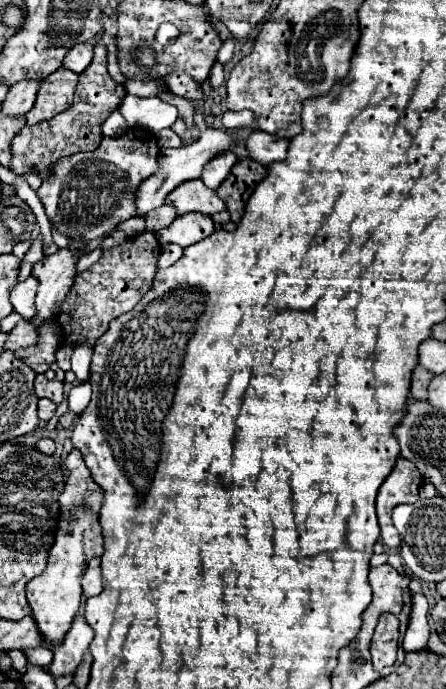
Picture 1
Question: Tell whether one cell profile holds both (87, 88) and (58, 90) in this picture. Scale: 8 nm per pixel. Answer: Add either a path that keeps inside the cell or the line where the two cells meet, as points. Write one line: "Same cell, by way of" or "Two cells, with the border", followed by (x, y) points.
Two cells, with the border (27, 124), (29, 126), (37, 125), (42, 121), (52, 119), (52, 117), (68, 109), (73, 103), (79, 74)

